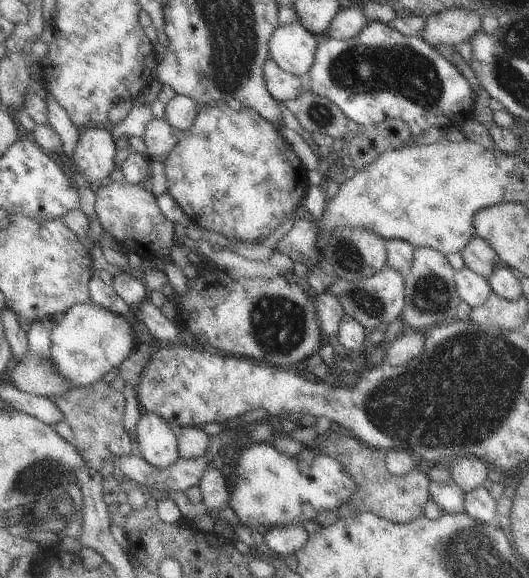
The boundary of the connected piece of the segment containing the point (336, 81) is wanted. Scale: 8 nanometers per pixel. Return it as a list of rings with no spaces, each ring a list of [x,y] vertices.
[[[367,23],[356,37],[344,41],[321,39],[308,75],[309,90],[328,98],[349,119],[367,129],[372,129],[387,119],[401,119],[408,124],[413,136],[421,136],[429,128],[437,126],[444,130],[452,126],[458,127],[473,116],[474,95],[461,70],[445,59],[435,46],[431,46],[421,35],[407,36],[385,23]]]

